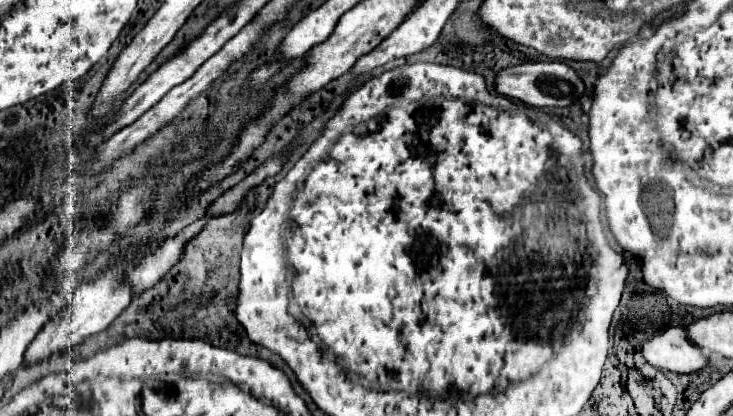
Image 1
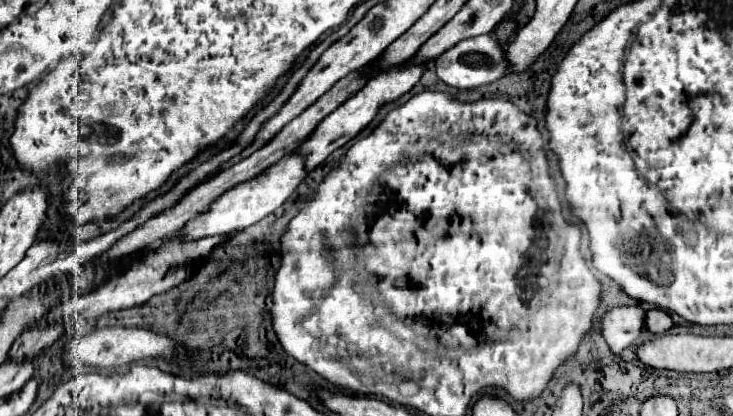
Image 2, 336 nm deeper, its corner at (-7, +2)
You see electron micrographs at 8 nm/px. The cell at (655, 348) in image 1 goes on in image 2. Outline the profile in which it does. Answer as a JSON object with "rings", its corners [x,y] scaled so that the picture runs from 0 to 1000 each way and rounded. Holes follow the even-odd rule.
{"rings":[[[873,736],[838,740],[821,769],[821,803],[838,851],[868,827],[868,813],[881,793],[879,745]]]}

